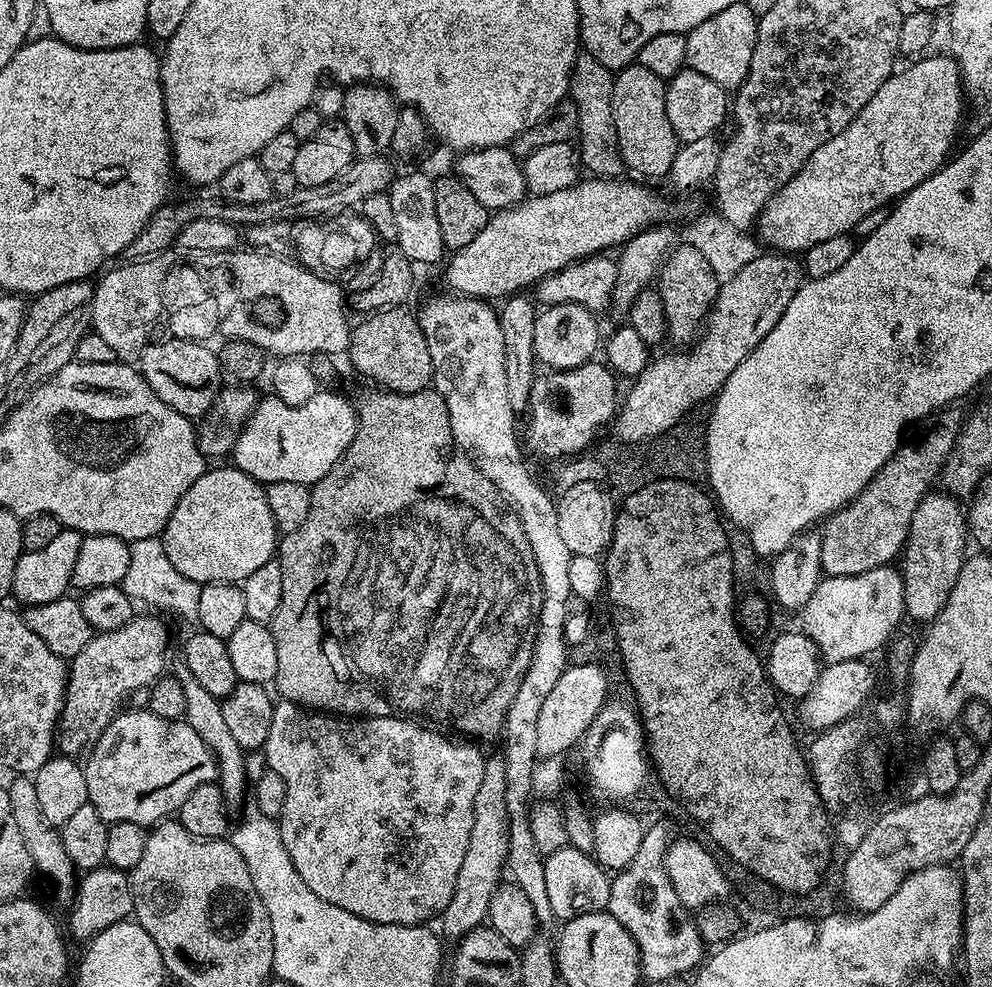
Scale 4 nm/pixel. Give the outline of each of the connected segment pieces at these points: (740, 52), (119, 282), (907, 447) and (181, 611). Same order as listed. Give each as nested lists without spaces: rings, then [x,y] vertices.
[[[747,2],[726,6],[726,10],[718,10],[714,18],[706,18],[702,26],[686,35],[687,67],[698,70],[698,74],[706,74],[710,82],[718,82],[718,86],[725,90],[739,88],[750,70],[750,58],[754,54],[756,41],[757,19],[758,13],[750,10]]]
[[[163,254],[132,263],[124,262],[120,264],[121,268],[109,267],[95,281],[90,324],[112,347],[117,361],[139,361],[144,347],[150,343],[151,336],[148,335],[151,334],[156,319],[159,321],[162,316],[163,283],[166,281],[167,260],[167,255]]]
[[[949,406],[934,412],[915,425],[912,440],[910,436],[901,443],[900,449],[890,457],[886,466],[882,466],[882,470],[876,472],[876,477],[865,486],[862,494],[828,517],[828,529],[823,529],[821,542],[824,576],[857,576],[866,570],[891,565],[903,553],[914,510],[918,510],[918,502],[922,502],[925,494],[937,483],[946,458],[950,458],[950,452],[960,437],[966,416],[956,408],[959,407]]]
[[[159,537],[138,539],[129,543],[130,563],[129,569],[120,587],[134,602],[144,602],[156,608],[162,608],[186,622],[198,622],[199,595],[202,586],[193,579],[179,574],[170,563],[166,555],[165,546]]]

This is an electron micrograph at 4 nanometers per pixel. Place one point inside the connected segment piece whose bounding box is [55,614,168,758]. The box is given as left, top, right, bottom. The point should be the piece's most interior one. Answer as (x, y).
(100, 679)

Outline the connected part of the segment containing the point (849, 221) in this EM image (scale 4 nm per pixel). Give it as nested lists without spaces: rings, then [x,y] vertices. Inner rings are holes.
[[[951,55],[927,56],[917,59],[915,61],[917,64],[910,65],[905,72],[897,71],[886,82],[882,82],[882,86],[878,86],[878,94],[874,94],[874,98],[870,98],[870,102],[866,102],[866,106],[862,106],[862,110],[854,118],[854,122],[850,122],[850,126],[846,126],[846,130],[842,130],[842,134],[834,134],[834,138],[830,138],[820,146],[808,159],[806,166],[802,166],[800,173],[794,178],[790,178],[790,182],[786,182],[786,186],[782,186],[782,190],[772,197],[770,203],[761,212],[758,221],[761,236],[759,236],[759,239],[764,244],[765,242],[768,243],[769,246],[767,247],[769,249],[775,250],[777,253],[803,254],[807,252],[810,246],[818,246],[818,242],[826,242],[829,238],[849,235],[853,231],[855,224],[866,217],[866,214],[885,207],[889,202],[899,200],[910,190],[914,190],[914,186],[926,182],[926,178],[933,176],[939,168],[943,168],[948,163],[954,152],[952,139],[960,132],[960,119],[964,116],[964,108],[966,112],[964,84],[960,81],[960,68]]]

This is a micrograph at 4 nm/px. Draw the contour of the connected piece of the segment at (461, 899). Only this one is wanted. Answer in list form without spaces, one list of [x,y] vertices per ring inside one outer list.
[[[489,755],[484,761],[482,786],[478,786],[478,795],[474,798],[474,826],[470,826],[470,842],[466,845],[466,854],[462,857],[462,866],[458,870],[458,882],[454,882],[454,894],[450,894],[450,902],[446,902],[442,913],[444,920],[443,935],[449,936],[452,942],[481,927],[488,919],[490,898],[494,898],[494,890],[499,888],[506,872],[508,862],[508,811],[506,810],[506,766],[503,755]]]

